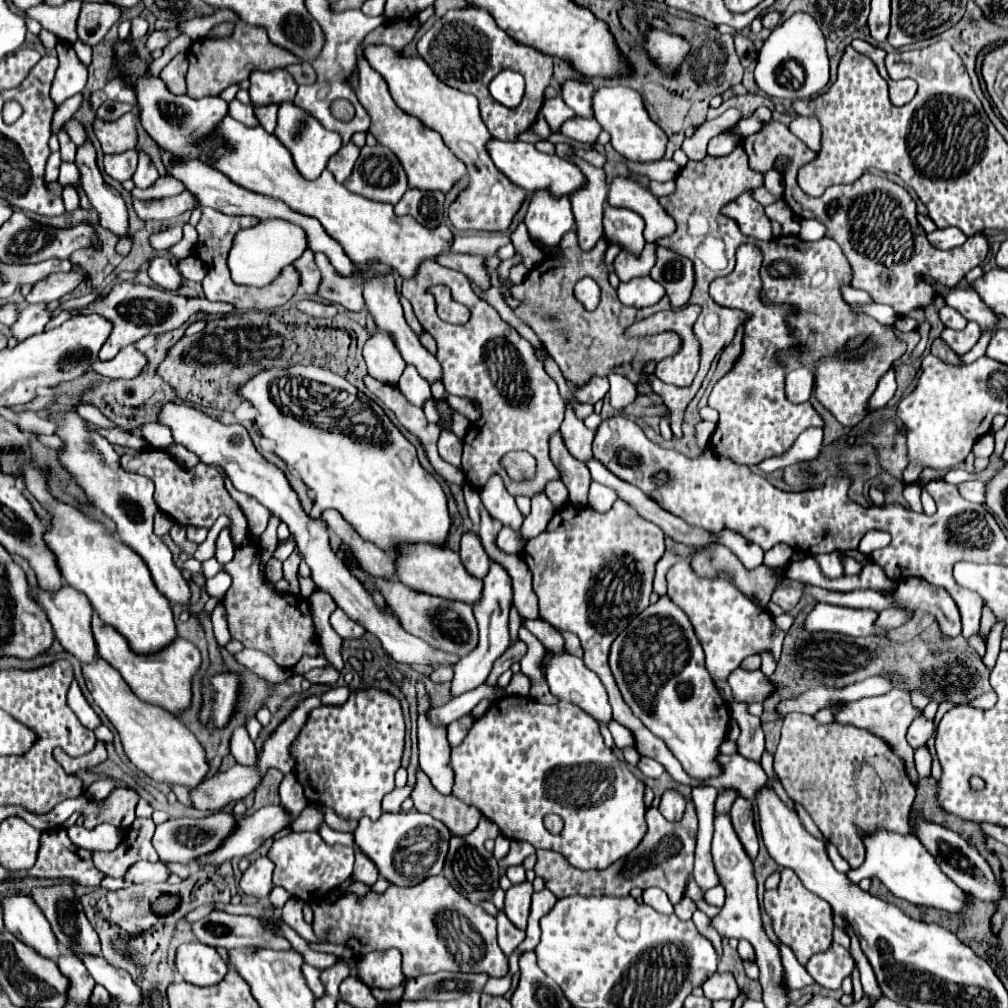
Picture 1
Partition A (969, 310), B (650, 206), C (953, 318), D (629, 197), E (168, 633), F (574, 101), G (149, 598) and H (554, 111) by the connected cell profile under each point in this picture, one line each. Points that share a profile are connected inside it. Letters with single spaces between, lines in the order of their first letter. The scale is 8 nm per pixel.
A
B D
C
E G
F
H

